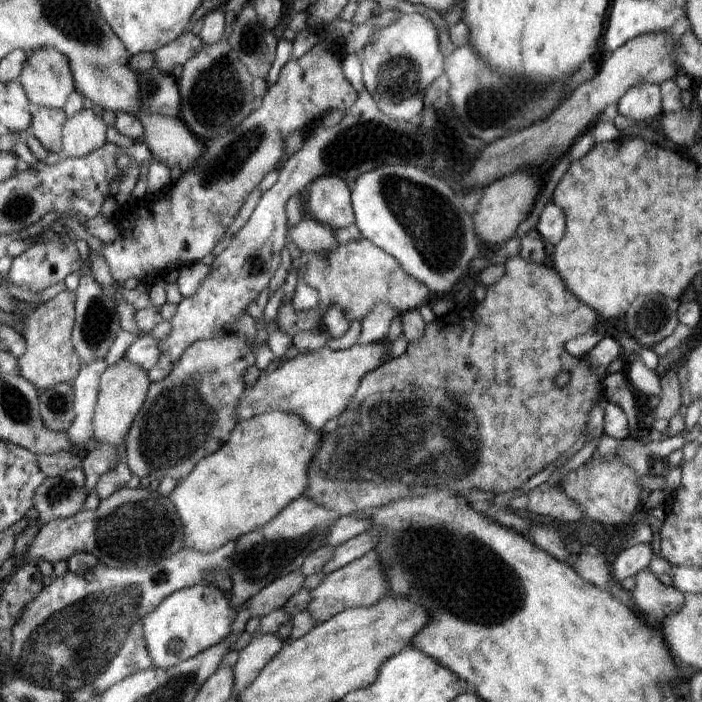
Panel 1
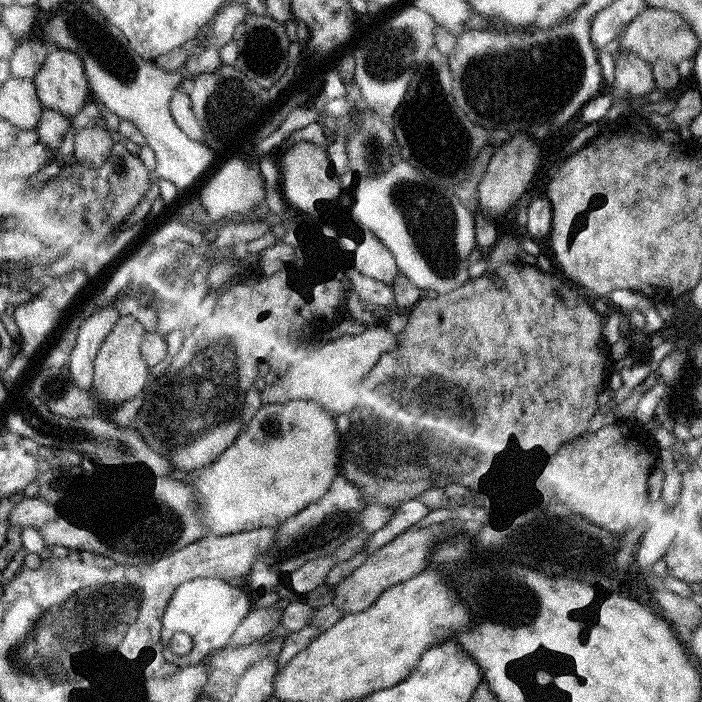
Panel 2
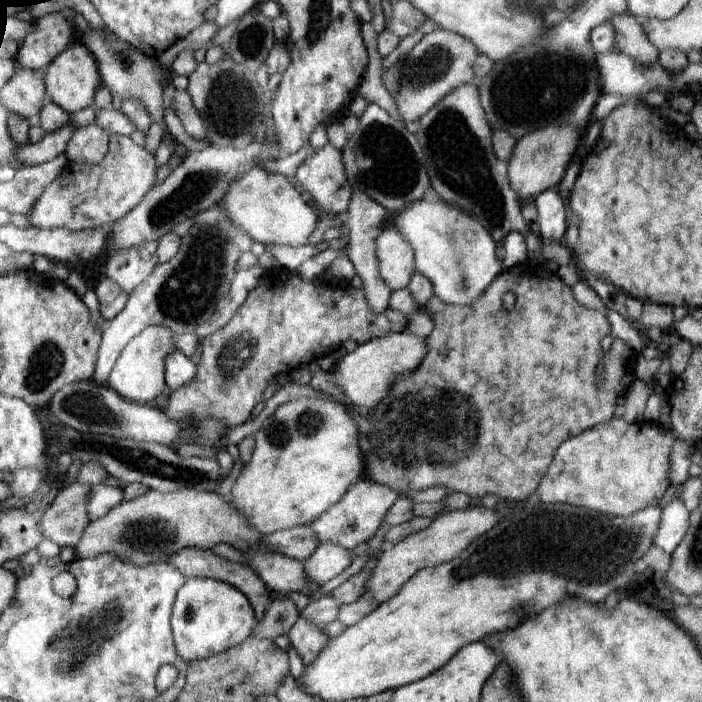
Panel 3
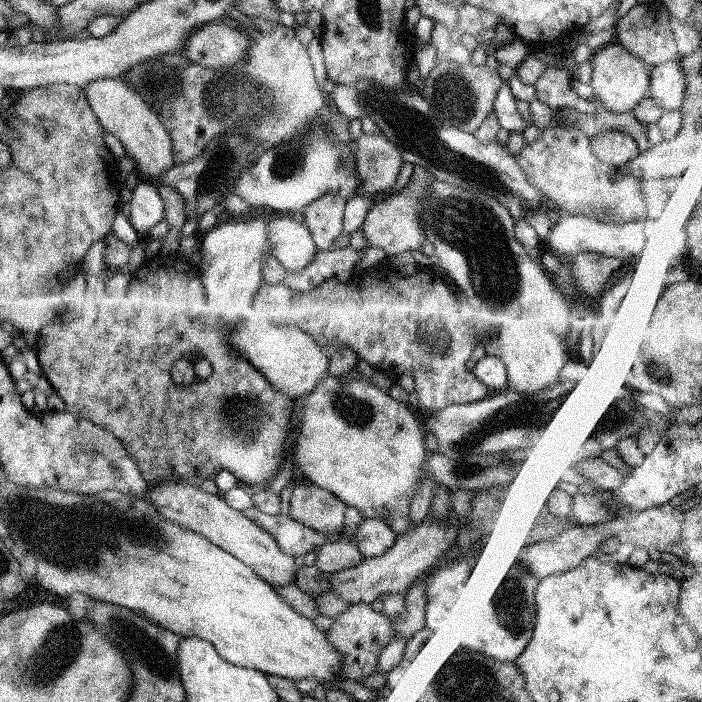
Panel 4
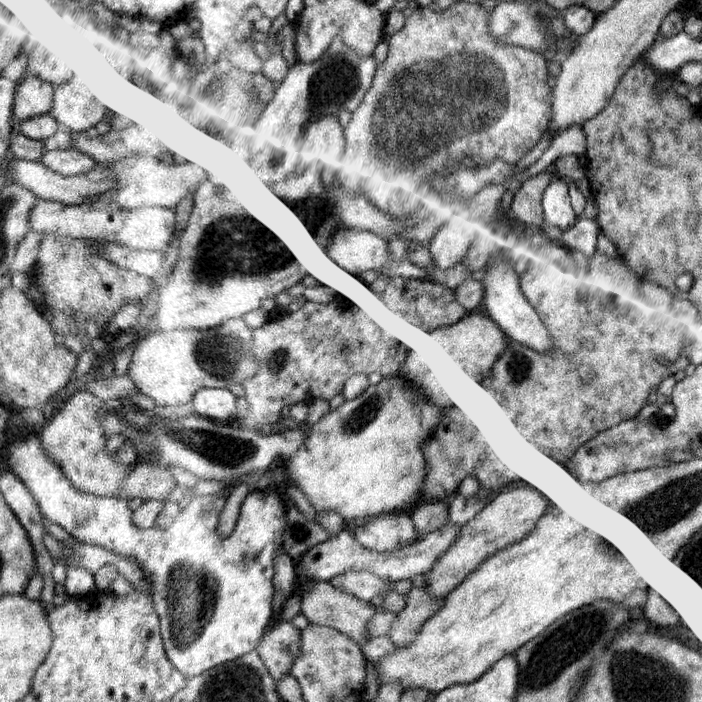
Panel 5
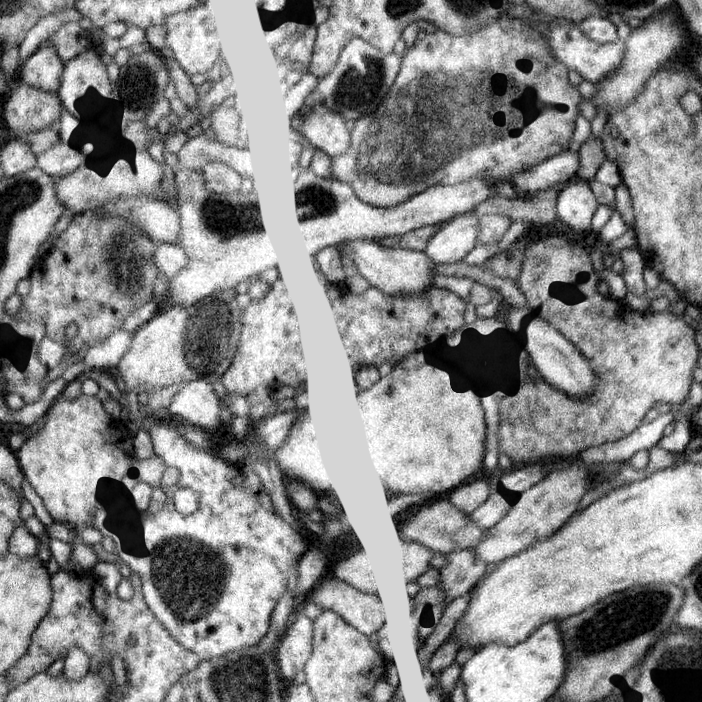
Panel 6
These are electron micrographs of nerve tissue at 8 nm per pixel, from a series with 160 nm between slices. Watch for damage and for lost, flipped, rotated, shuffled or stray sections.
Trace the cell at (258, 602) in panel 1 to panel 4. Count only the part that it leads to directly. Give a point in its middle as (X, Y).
(344, 553)

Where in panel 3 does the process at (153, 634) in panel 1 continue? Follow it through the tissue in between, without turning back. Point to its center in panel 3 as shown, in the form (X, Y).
(212, 617)

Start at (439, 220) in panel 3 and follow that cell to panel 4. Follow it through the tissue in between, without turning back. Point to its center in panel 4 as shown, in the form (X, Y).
(230, 275)

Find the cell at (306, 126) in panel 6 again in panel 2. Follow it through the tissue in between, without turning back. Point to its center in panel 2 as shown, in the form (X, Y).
(312, 185)

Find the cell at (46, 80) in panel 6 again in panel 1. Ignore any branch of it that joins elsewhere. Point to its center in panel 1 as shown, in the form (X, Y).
(11, 107)

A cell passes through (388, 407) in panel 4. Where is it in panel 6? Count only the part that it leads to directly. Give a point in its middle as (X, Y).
(424, 427)

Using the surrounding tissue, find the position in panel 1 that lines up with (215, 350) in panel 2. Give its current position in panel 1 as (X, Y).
(220, 358)

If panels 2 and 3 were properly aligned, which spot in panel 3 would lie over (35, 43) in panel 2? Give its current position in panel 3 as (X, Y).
(34, 40)

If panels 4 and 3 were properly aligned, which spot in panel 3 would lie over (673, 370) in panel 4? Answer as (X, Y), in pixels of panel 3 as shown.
(37, 363)

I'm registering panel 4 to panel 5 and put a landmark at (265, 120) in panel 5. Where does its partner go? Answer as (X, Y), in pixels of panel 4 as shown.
(432, 123)

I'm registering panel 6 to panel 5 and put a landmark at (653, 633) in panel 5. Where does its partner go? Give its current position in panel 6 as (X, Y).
(687, 624)

